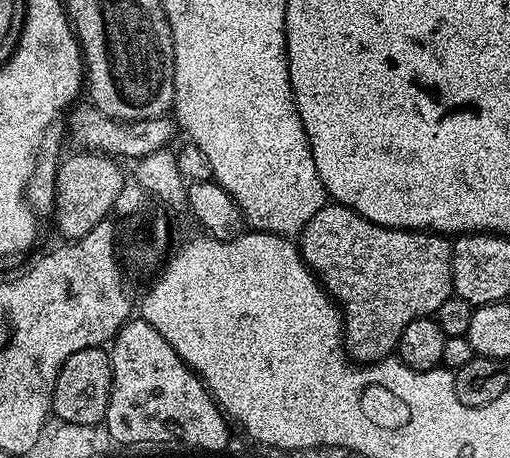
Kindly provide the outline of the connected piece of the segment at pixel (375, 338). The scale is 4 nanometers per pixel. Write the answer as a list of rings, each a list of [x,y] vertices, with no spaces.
[[[328,202],[298,233],[298,247],[300,257],[315,272],[321,285],[326,286],[328,295],[342,306],[346,351],[360,366],[391,357],[402,338],[402,330],[419,316],[435,314],[438,306],[453,295],[452,240],[444,234],[378,226],[345,204]]]

